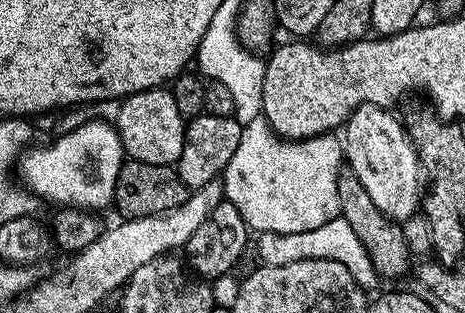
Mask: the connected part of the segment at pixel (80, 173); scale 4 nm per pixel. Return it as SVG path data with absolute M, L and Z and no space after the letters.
M85 122L82 126L75 127L70 134L65 134L46 146L36 146L26 149L19 158L21 178L25 181L23 186L30 195L86 212L101 212L97 210L110 209L113 206L115 184L121 171L121 164L126 161L127 155L121 146L116 129L110 123L108 126L105 122Z

